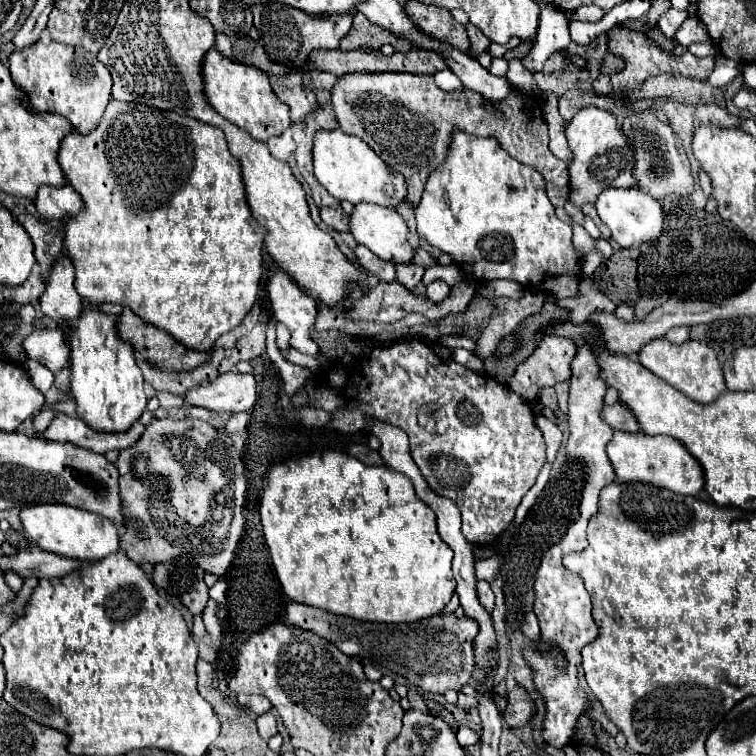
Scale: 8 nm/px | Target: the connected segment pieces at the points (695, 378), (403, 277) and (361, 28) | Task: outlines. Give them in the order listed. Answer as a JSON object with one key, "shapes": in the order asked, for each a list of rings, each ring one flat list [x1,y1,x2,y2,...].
{"shapes":[[[661,337,661,339,653,339,647,345,643,345,643,349,639,349,637,355,643,367,647,367,651,373,655,373,657,377,661,377,671,387,685,393,689,399,697,403,713,403,727,389,723,383,723,371,717,361,717,355,707,343,685,341,681,345,675,345,667,341,665,337]],[[413,263,411,265,397,265,397,281,411,291,421,283,423,273,425,273,425,269,419,265,413,265]],[[355,13,353,17,353,27,349,31,347,37,343,37,341,41,341,49,343,51,353,51,353,49,379,49,381,45,391,43,395,47,395,51,411,51,411,43,409,41,399,41,393,33,389,33,387,29,371,23,363,13]]]}

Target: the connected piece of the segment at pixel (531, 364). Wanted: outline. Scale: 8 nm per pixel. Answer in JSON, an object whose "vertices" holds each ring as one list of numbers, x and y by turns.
{"vertices":[[543,337,537,349,519,363,509,387,523,395,530,402,543,387,553,387,555,383,567,381,571,377,571,361,575,357,577,345,563,337]]}

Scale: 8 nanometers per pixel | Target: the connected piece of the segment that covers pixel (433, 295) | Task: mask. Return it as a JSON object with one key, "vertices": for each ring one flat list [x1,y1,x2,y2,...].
{"vertices":[[437,279,437,281,433,281,433,283,427,285,427,297,431,301,443,301,449,291,451,291,451,287,445,281,441,281,441,279]]}

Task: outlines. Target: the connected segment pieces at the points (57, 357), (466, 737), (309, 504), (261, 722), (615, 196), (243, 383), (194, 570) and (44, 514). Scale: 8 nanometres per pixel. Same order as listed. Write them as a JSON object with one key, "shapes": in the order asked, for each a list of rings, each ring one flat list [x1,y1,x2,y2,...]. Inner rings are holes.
{"shapes":[[[57,327,35,329,23,339,23,349,29,359,39,361,53,373,69,365,69,347]],[[459,727,457,729,457,741,459,741,461,747,471,747,479,741,479,735,469,727]],[[319,451,319,453,305,455,297,461,275,465,269,469,267,487,263,489,261,499,259,499,259,517,261,517,263,537,265,537,269,555,271,555,275,575,285,595,297,603,313,605,313,607,325,609,329,613,339,613,345,617,355,617,359,621,411,623,411,621,421,621,421,619,441,613,443,607,449,603,451,595,455,593,455,579,451,573,453,553,451,553,451,547,443,543,439,533,435,531,435,513,431,513,431,509,415,495,411,479,389,467,369,467,343,451]],[[271,711,263,713,257,717,257,729,259,729,259,735,263,741,269,741,275,733,277,733,277,727,275,727,275,717]],[[627,187,627,189,603,189,595,201,595,209,599,219,611,229,613,239,621,247,633,247,641,243,651,243,657,241,663,229,663,211,661,203,655,201,651,195,643,193,637,187]],[[225,373,209,385,193,387,185,393,189,405,205,407,219,413,239,413,253,409,257,401,254,375]],[[175,557,175,561,153,567,153,585,177,597,193,615,201,615,209,599,203,575,205,571,195,559]],[[43,503,33,507,23,507,19,513,21,527,29,541,33,541,43,551,51,551,55,555,79,559,79,561,101,561,109,553,119,549,119,535,115,525,95,513,87,513,77,507,61,505,61,503]]]}

